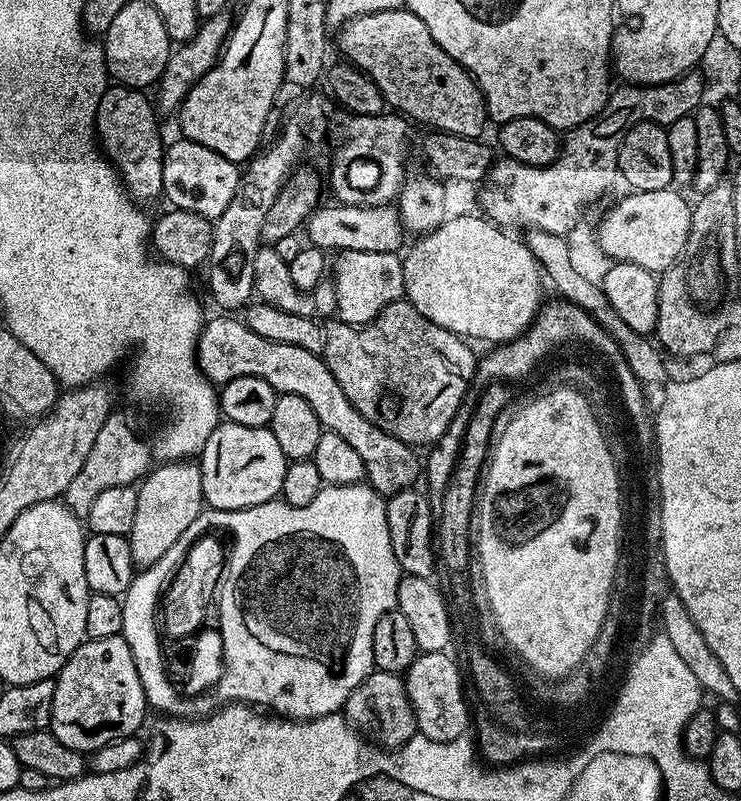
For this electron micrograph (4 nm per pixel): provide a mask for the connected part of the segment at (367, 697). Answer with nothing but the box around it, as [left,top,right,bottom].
[343,670,417,750]

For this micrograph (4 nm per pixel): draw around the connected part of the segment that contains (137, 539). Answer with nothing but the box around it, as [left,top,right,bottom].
[127,459,205,570]

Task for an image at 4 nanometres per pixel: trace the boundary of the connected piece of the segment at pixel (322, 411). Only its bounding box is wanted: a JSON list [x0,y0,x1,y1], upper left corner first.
[196,315,422,494]

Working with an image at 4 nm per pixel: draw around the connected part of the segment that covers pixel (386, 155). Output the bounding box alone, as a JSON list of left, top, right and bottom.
[328,110,409,206]

